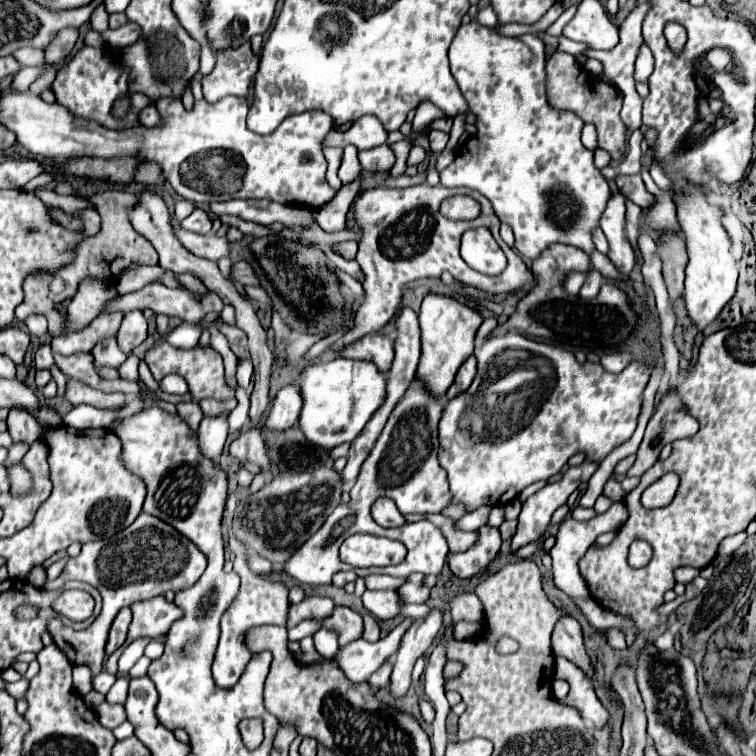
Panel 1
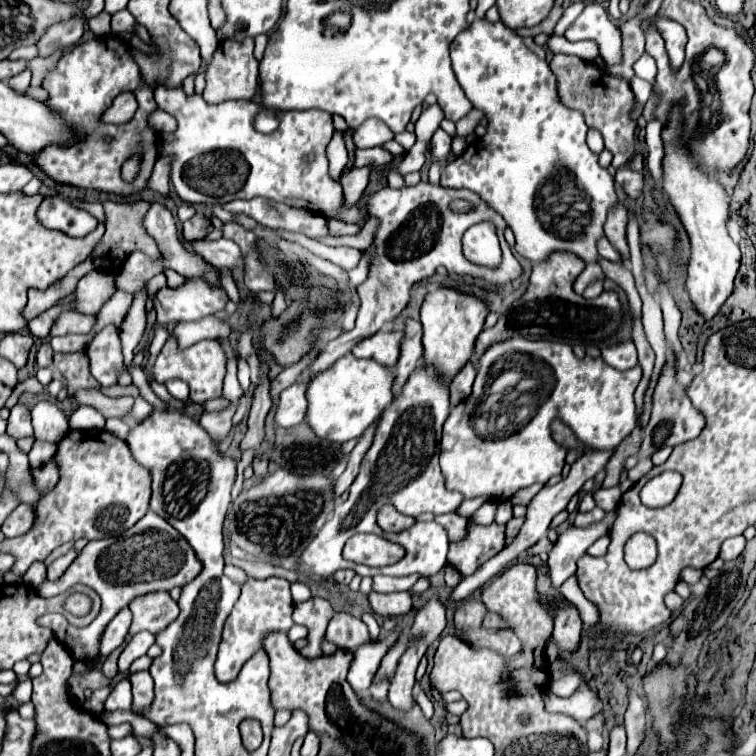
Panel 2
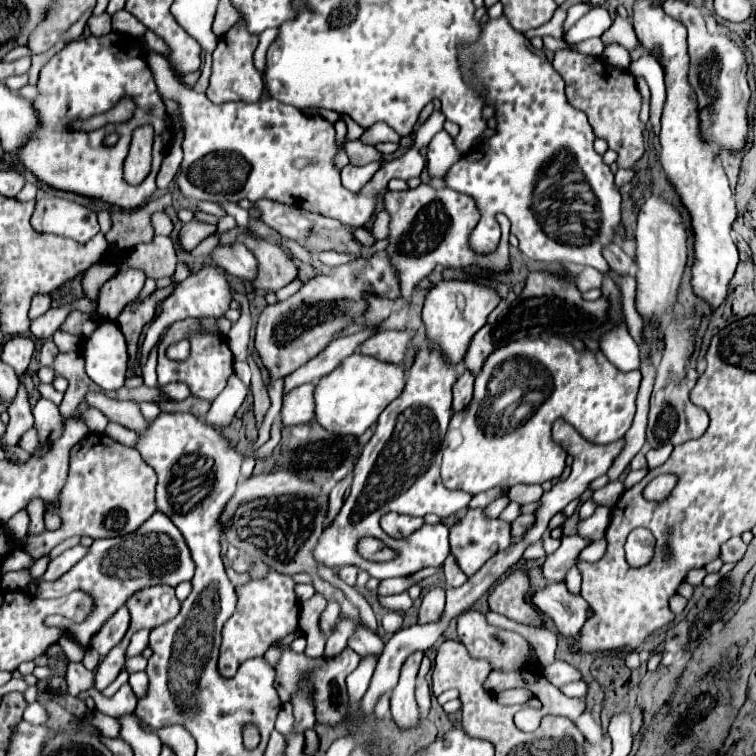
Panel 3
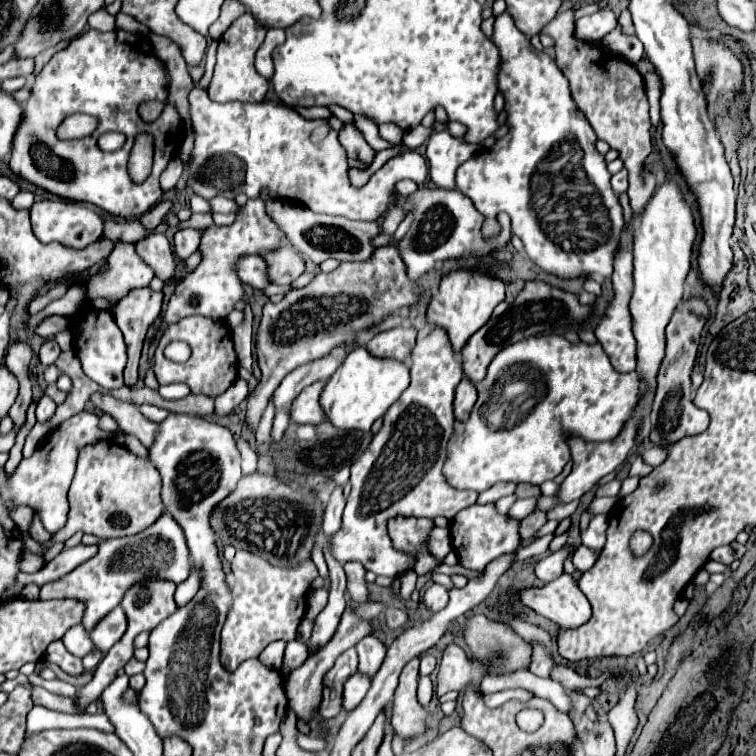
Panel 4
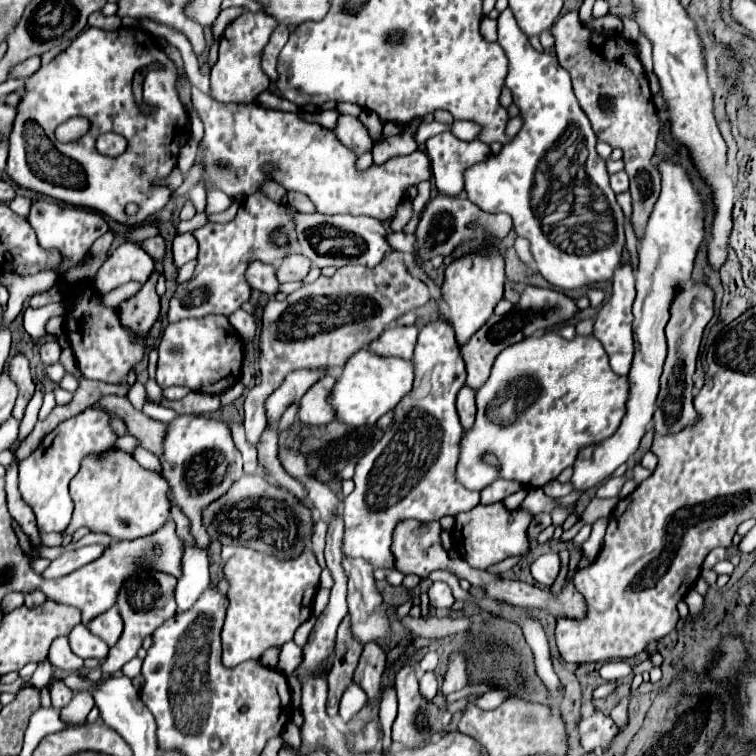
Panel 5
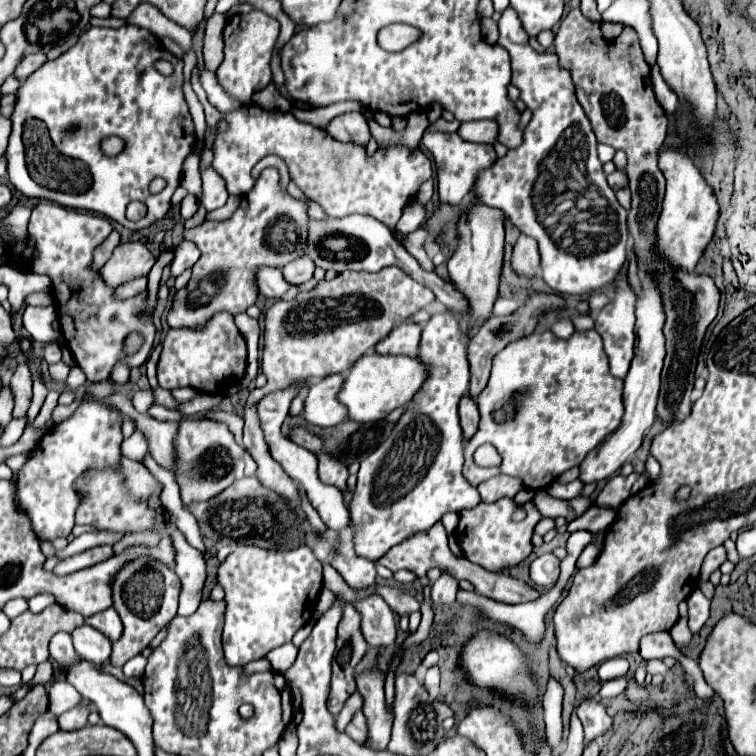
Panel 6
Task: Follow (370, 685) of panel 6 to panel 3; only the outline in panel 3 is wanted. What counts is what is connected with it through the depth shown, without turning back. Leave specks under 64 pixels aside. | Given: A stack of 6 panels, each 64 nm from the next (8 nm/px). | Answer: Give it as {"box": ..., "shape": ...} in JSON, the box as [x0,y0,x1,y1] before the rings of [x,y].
{"box":[350,626,384,658],"shape":[[[360,626],[360,632],[352,638],[350,648],[352,648],[356,654],[360,654],[362,658],[366,658],[366,656],[380,658],[382,652],[384,652],[384,642],[380,640],[378,634],[374,634],[372,630],[368,630],[366,626]]]}

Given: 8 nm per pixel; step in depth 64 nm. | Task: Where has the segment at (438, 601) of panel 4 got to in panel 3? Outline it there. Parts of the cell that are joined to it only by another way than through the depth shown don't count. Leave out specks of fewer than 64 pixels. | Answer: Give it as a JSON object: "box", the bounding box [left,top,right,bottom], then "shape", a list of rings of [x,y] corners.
{"box":[418,588,446,622],"shape":[[[430,588],[430,590],[426,592],[426,596],[422,598],[418,622],[438,620],[438,618],[440,618],[440,612],[444,610],[444,602],[446,602],[444,588]]]}

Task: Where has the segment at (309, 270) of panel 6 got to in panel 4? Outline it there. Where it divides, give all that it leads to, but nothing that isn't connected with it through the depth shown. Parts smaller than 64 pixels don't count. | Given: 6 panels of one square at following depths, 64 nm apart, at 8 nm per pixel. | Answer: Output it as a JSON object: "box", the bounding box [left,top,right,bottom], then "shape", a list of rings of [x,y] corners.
{"box":[264,248,306,284],"shape":[[[280,248],[280,252],[272,252],[264,256],[264,260],[268,262],[268,276],[272,276],[272,284],[290,284],[306,270],[306,262],[302,260],[302,256],[288,248]]]}

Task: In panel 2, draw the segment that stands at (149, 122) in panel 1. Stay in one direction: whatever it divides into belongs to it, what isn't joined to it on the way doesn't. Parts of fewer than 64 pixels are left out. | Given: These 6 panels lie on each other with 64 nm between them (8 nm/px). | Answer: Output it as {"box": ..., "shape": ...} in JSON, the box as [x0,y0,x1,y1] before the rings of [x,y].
{"box":[148,110,176,132],"shape":[[[158,110],[156,114],[152,114],[148,122],[150,122],[150,126],[154,126],[154,128],[158,128],[162,132],[174,132],[174,128],[176,128],[176,120],[164,110]]]}

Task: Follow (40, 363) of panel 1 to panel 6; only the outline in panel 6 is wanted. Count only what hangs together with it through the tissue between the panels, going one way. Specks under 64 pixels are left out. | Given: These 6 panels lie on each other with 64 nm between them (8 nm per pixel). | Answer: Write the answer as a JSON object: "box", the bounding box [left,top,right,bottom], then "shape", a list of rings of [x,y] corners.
{"box":[44,342,62,364],"shape":[[[50,342],[50,344],[46,344],[46,348],[44,348],[44,360],[46,360],[48,364],[54,364],[54,362],[62,360],[60,344],[56,344],[56,342]]]}

